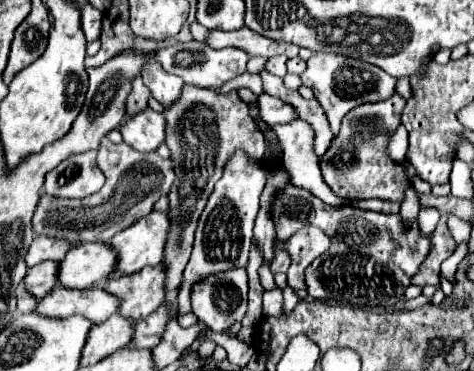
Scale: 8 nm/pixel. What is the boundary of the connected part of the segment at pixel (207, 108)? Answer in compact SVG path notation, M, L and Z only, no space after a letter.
M184 85L180 99L166 111L166 119L168 119L168 143L166 145L170 147L172 161L176 163L176 181L168 195L170 197L168 215L172 217L172 229L168 235L168 247L164 251L164 263L168 267L168 289L170 289L168 303L172 303L172 295L176 295L176 287L180 287L180 275L184 271L184 263L188 263L188 255L192 251L192 239L194 239L198 217L200 217L202 209L206 207L216 181L222 177L226 161L236 151L244 151L252 159L260 161L264 157L264 135L262 135L262 131L258 131L258 125L250 117L248 105L238 97L238 91L230 91L228 95L224 95L224 93L214 93L208 89Z

